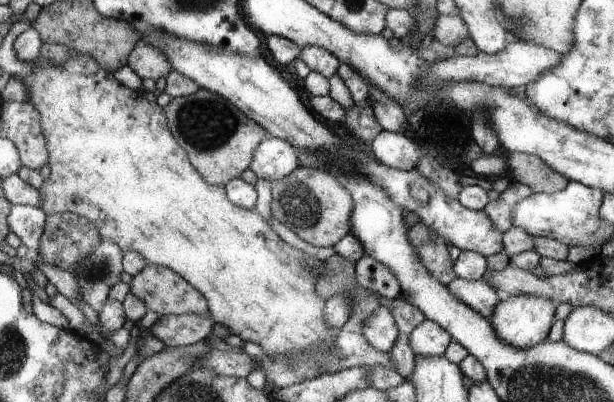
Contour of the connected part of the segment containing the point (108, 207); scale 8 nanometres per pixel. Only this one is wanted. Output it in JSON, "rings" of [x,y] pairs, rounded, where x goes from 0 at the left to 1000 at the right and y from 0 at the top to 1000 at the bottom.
{"rings":[[[119,127],[111,152],[104,154],[101,164],[91,164],[91,159],[86,164],[85,157],[72,149],[72,144],[57,144],[52,152],[52,179],[42,189],[29,187],[29,199],[39,204],[46,229],[49,229],[44,249],[52,254],[55,269],[62,269],[62,279],[68,289],[68,328],[75,338],[75,368],[80,368],[81,435],[70,453],[67,468],[68,507],[64,512],[77,537],[88,530],[117,530],[137,540],[160,562],[164,595],[186,602],[200,629],[221,627],[238,647],[241,659],[265,662],[288,677],[295,689],[301,689],[316,716],[322,719],[322,726],[329,729],[329,736],[334,736],[340,751],[339,774],[344,776],[352,803],[355,801],[371,816],[373,826],[394,841],[397,853],[420,856],[430,881],[436,881],[436,886],[502,876],[505,861],[518,861],[521,851],[537,851],[550,831],[550,818],[536,811],[528,796],[526,774],[531,746],[523,741],[515,721],[520,677],[505,677],[498,662],[492,662],[490,622],[480,619],[454,592],[417,520],[404,522],[388,515],[373,495],[366,463],[340,458],[334,448],[280,338],[277,321],[270,313],[270,289],[254,254],[241,259],[241,249],[235,249],[231,234],[195,209],[191,192],[178,174],[166,169],[151,139],[127,134]]]}

